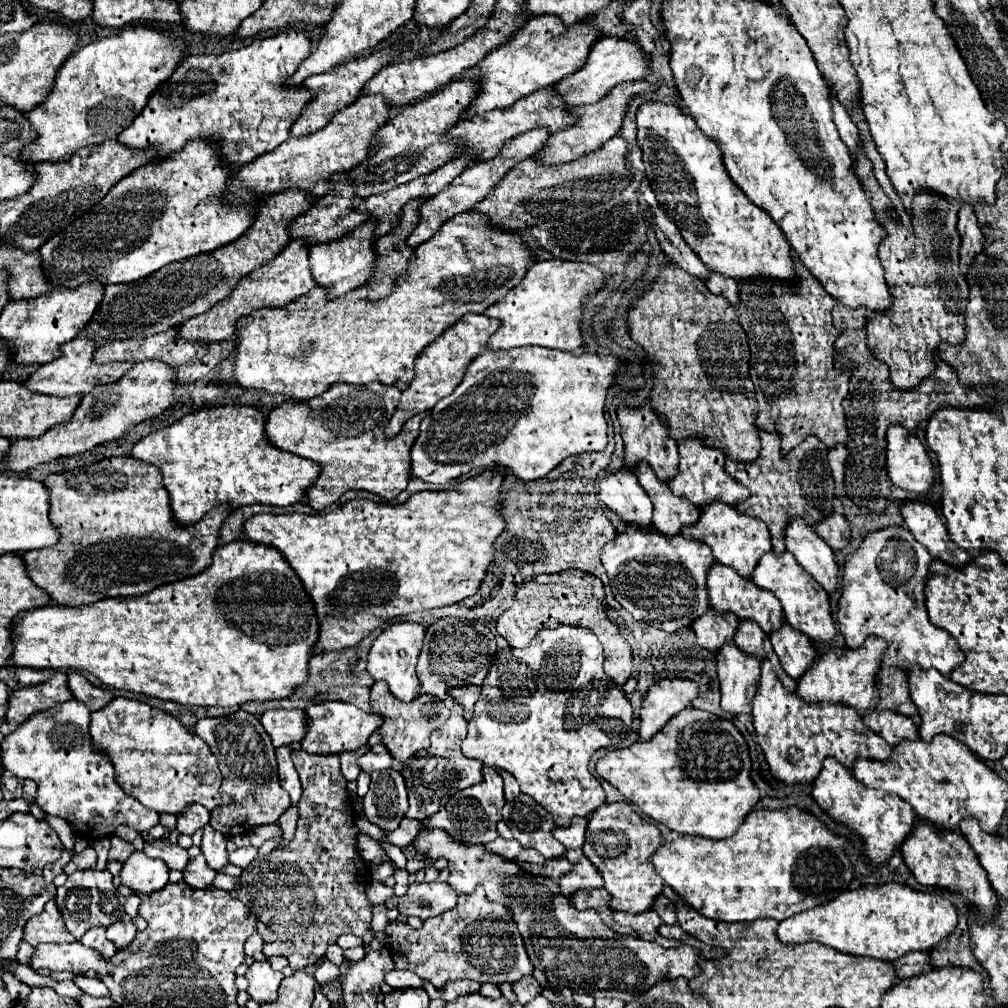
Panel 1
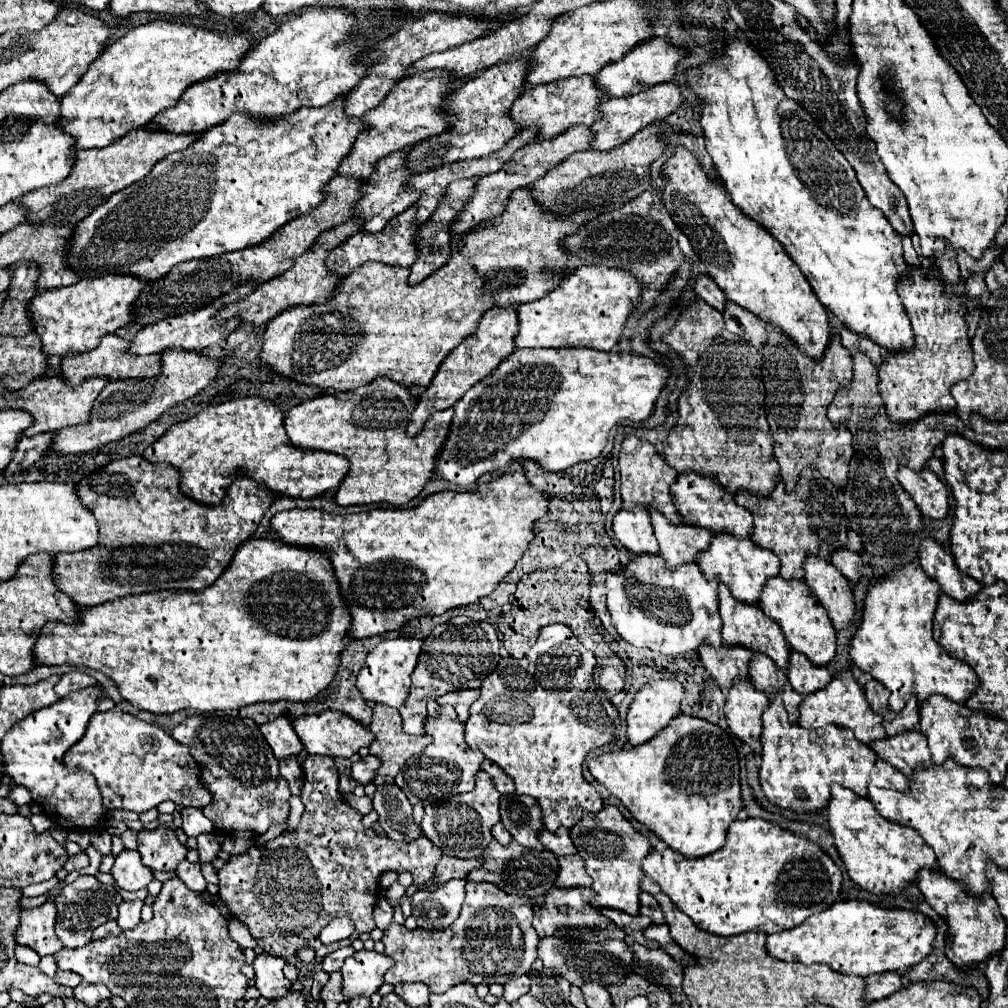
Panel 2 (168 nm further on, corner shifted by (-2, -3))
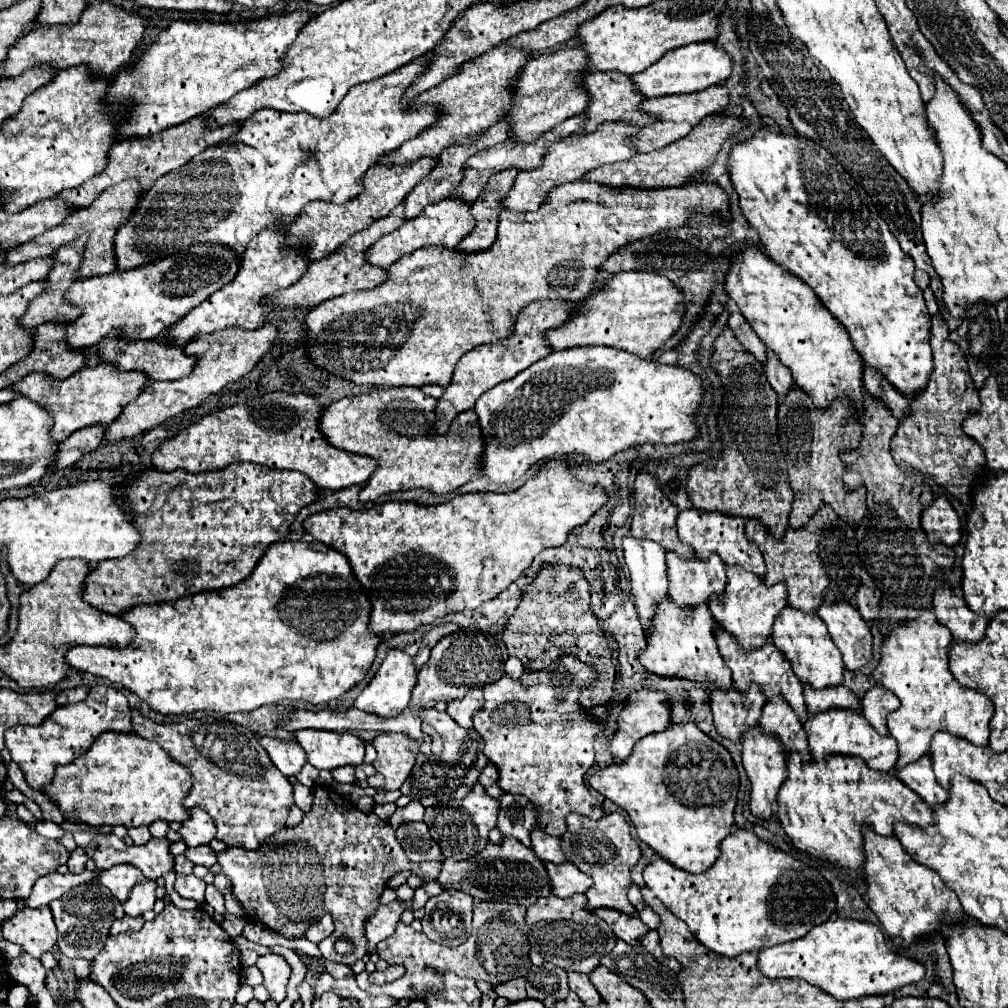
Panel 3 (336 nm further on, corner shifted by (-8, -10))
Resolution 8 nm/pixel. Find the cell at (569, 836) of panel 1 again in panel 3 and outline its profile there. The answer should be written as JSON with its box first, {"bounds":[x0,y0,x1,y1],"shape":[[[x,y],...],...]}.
{"bounds":[532,827,566,863],"shape":[[[538,827],[532,831],[532,847],[534,847],[536,855],[544,861],[554,861],[554,863],[564,863],[566,861],[560,839],[544,835]]]}

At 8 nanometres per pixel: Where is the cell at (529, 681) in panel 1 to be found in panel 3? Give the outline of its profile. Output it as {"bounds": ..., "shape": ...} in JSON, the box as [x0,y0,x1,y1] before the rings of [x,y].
{"bounds":[474,653,604,837],"shape":[[[568,653],[552,661],[548,669],[520,679],[504,675],[484,687],[484,707],[474,715],[474,729],[484,739],[484,755],[498,767],[498,785],[506,793],[526,795],[540,813],[540,829],[554,837],[566,833],[568,813],[590,819],[604,815],[584,783],[584,775],[596,759],[594,743],[602,723],[578,703],[580,691],[594,679],[594,667]]]}

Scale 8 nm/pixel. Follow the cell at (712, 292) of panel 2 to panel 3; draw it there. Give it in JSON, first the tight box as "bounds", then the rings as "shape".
{"bounds":[728,313,766,363],"shape":[[[730,313],[728,317],[728,327],[734,331],[734,335],[738,337],[738,341],[744,345],[746,351],[750,351],[758,361],[764,363],[766,359],[766,345],[758,339],[758,335],[752,331],[752,327],[748,325],[748,321],[744,319],[742,313]]]}

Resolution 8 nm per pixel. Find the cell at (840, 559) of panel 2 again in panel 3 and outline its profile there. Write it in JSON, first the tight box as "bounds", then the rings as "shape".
{"bounds":[856,583,878,623],"shape":[[[860,583],[858,591],[856,591],[856,607],[860,609],[860,615],[870,623],[874,619],[878,619],[878,599],[874,595],[874,591],[870,587],[866,587],[864,583]]]}

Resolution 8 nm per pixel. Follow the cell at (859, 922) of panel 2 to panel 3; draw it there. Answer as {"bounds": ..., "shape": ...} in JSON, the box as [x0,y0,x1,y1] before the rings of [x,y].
{"bounds":[758,917,924,1001],"shape":[[[844,917],[828,919],[828,923],[814,927],[796,943],[782,943],[780,947],[760,951],[758,967],[768,979],[806,979],[842,1001],[862,995],[886,995],[924,977],[924,965],[890,949],[878,925]]]}

